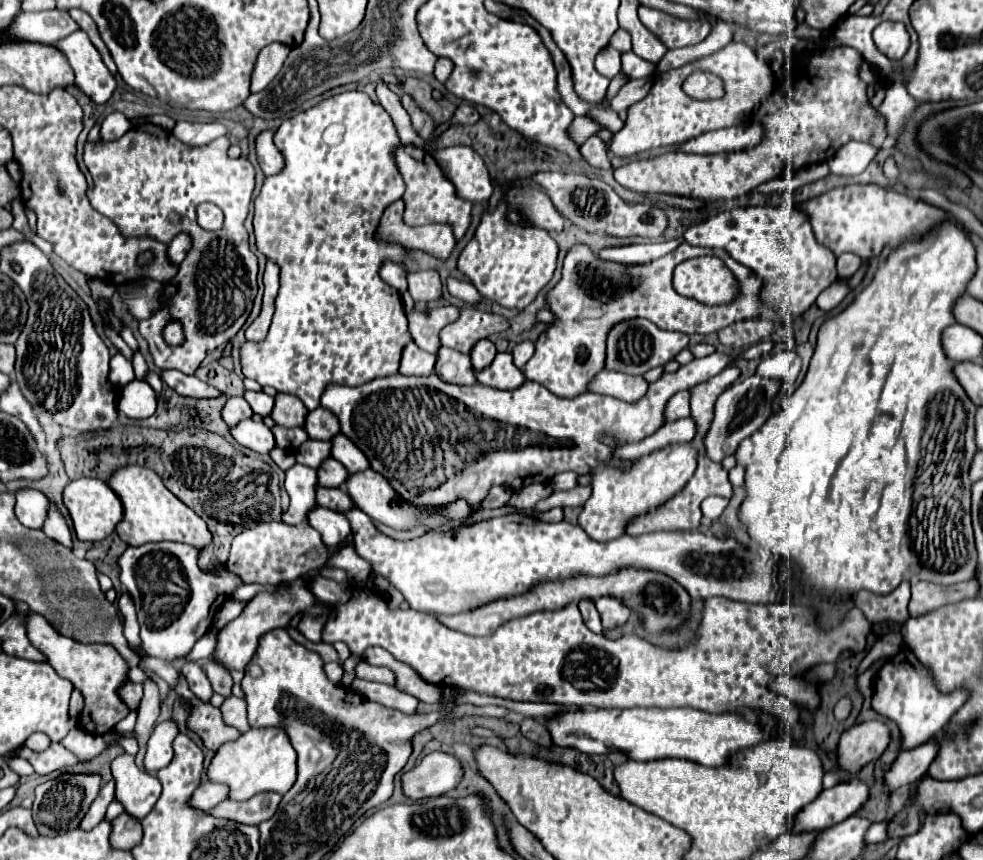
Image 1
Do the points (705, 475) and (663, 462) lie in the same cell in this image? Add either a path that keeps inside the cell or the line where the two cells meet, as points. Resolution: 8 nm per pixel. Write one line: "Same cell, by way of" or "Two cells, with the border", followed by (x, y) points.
Two cells, with the border (648, 515), (655, 512), (660, 506), (664, 506), (666, 502), (675, 498), (684, 490), (686, 484), (693, 478), (696, 471), (698, 456)

